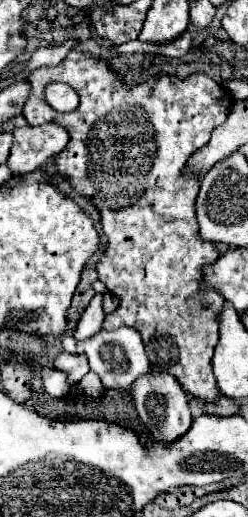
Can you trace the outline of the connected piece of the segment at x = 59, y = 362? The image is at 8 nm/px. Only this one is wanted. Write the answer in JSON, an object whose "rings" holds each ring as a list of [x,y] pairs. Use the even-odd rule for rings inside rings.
{"rings":[[[61,352],[55,358],[55,368],[67,374],[67,380],[71,386],[77,386],[81,378],[89,372],[87,358],[83,354],[69,354],[69,352]]]}

